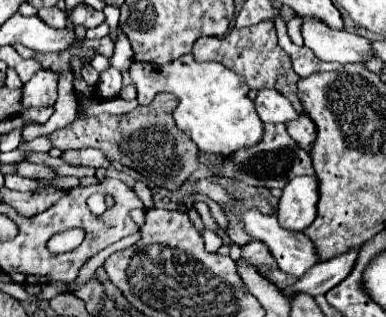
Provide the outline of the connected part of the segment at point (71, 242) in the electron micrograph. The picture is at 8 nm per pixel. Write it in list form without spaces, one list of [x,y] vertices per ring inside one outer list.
[[[74,227],[74,229],[66,229],[52,235],[46,245],[50,253],[66,253],[66,251],[76,249],[84,241],[84,237],[86,237],[86,231],[80,227]]]

